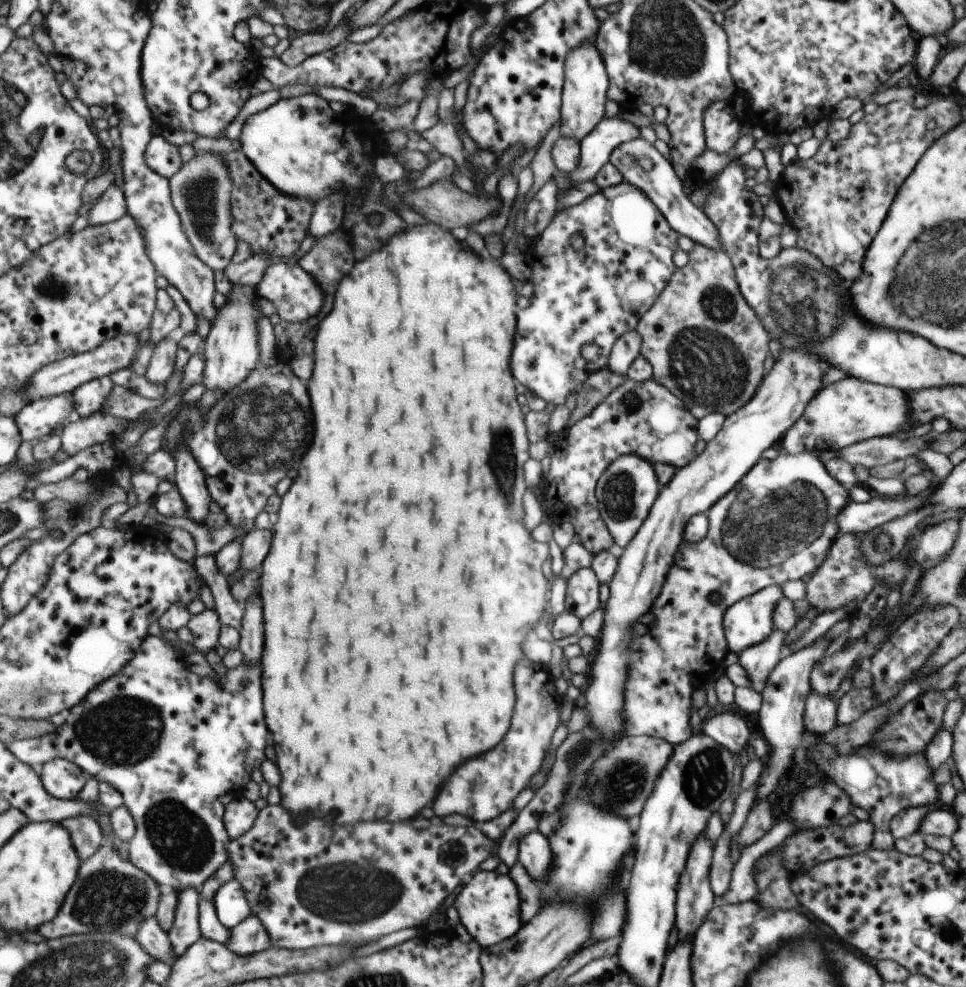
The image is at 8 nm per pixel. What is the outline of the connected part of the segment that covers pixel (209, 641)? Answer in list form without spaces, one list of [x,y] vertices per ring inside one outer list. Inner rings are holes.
[[[205,609],[190,620],[189,629],[194,635],[196,649],[204,656],[212,654],[221,642],[223,622],[217,610]]]

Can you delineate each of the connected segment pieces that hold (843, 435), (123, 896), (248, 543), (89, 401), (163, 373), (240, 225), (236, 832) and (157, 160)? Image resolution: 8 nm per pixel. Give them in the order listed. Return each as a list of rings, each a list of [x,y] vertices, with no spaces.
[[[847,377],[826,384],[806,407],[801,419],[785,432],[778,446],[784,453],[817,454],[826,450],[840,450],[873,437],[908,433],[913,427],[913,408],[909,396],[904,391],[894,386]]]
[[[107,843],[96,856],[83,862],[81,875],[70,891],[65,906],[58,914],[58,920],[44,924],[40,932],[46,938],[62,938],[68,934],[90,934],[90,932],[119,932],[124,936],[137,938],[146,920],[159,913],[162,896],[158,880],[149,872],[138,868],[129,859],[124,860],[113,843]]]
[[[254,529],[244,538],[243,570],[259,570],[274,544],[275,530]]]
[[[106,376],[77,388],[77,391],[72,393],[73,400],[77,401],[77,416],[88,418],[102,413],[115,386],[112,376]]]
[[[164,340],[158,348],[148,369],[148,380],[154,384],[166,384],[178,366],[180,343],[176,340]]]
[[[234,150],[231,153],[222,154],[222,158],[226,158],[230,174],[234,178],[234,232],[239,240],[244,240],[248,244],[252,244],[254,253],[272,254],[280,258],[294,258],[300,248],[302,242],[310,236],[310,228],[313,226],[314,214],[317,211],[317,205],[306,198],[298,198],[297,196],[288,196],[282,189],[276,188],[266,176],[262,174],[261,169],[250,160],[250,157],[241,150]]]
[[[239,797],[230,804],[225,821],[229,827],[233,840],[242,838],[246,832],[250,832],[258,822],[261,809],[256,802]]]
[[[155,135],[153,138],[148,158],[150,166],[168,179],[176,176],[185,165],[181,147],[170,144],[163,135]]]

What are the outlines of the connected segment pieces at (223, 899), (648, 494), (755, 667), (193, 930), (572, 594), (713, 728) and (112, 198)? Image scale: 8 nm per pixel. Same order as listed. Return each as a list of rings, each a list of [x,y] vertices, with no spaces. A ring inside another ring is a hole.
[[[231,880],[218,891],[215,907],[219,920],[232,930],[254,915],[249,896],[241,880]]]
[[[636,454],[624,455],[614,460],[608,470],[597,483],[597,506],[602,520],[608,525],[609,532],[613,535],[616,546],[625,548],[648,514],[658,495],[660,494],[660,480],[656,467],[644,457]]]
[[[774,629],[772,634],[760,644],[749,646],[739,654],[738,662],[750,678],[750,690],[761,693],[765,690],[770,672],[777,667],[786,653],[788,634]]]
[[[198,888],[180,891],[182,907],[177,914],[177,922],[171,930],[171,938],[178,956],[184,956],[199,940],[202,940],[202,894]]]
[[[581,568],[573,572],[566,586],[565,610],[581,621],[602,607],[599,580],[591,568]]]
[[[722,712],[705,719],[701,724],[702,731],[713,737],[722,748],[729,749],[734,754],[745,756],[749,745],[750,730],[740,712]]]
[[[112,184],[110,188],[94,203],[88,224],[100,226],[119,221],[130,212],[128,197],[125,190]]]

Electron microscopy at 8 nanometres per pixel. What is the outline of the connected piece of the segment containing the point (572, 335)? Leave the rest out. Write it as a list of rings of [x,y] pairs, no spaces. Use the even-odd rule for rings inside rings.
[[[626,181],[617,184],[616,187],[601,189],[584,202],[558,211],[552,222],[539,234],[538,238],[533,238],[528,242],[523,252],[525,263],[532,273],[531,278],[534,293],[528,298],[530,305],[518,310],[518,332],[516,332],[516,340],[514,340],[514,376],[518,376],[518,382],[526,386],[534,396],[542,398],[548,404],[562,406],[565,404],[568,396],[584,386],[593,372],[607,368],[614,343],[617,342],[621,335],[635,330],[640,319],[644,318],[646,311],[649,311],[654,306],[654,302],[658,300],[658,296],[662,294],[662,290],[670,282],[672,274],[676,272],[677,267],[674,264],[674,252],[679,249],[679,235],[669,224],[669,221],[666,220],[665,216],[662,216],[662,213],[659,208],[656,208],[654,202],[648,198],[648,195]],[[576,234],[584,238],[584,248],[578,251],[572,248],[572,244],[570,244],[570,238],[576,236]],[[584,344],[597,344],[598,348],[600,348],[598,356],[591,362],[582,358],[580,350],[582,350]]]

